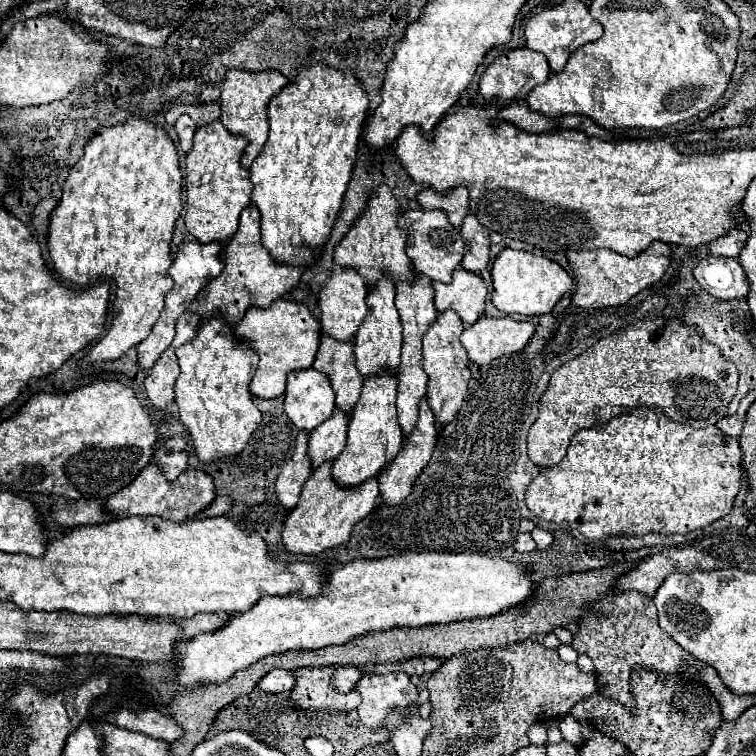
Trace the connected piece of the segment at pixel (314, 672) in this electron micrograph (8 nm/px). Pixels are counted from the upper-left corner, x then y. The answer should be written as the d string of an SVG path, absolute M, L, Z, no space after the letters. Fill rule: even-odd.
M334 666L307 667L294 671L296 687L290 691L290 699L304 711L328 709L328 711L344 711L357 709L361 703L358 692L342 693L332 687Z

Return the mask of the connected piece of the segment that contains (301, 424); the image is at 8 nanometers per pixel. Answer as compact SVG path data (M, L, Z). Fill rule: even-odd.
M316 369L288 373L284 393L284 411L300 431L312 431L324 423L336 405L332 403L332 387Z

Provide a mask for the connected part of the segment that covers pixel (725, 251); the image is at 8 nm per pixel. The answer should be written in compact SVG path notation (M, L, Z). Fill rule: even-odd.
M734 229L728 235L716 239L710 243L710 253L716 257L732 257L736 259L740 255L740 249L746 245L746 233L742 229Z

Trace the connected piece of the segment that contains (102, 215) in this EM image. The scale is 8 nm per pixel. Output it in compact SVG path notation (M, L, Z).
M130 117L120 125L100 129L86 145L84 157L72 167L64 193L58 207L50 217L48 249L54 269L60 277L74 281L78 285L92 283L94 279L114 279L116 299L114 299L114 319L110 331L84 355L84 363L114 361L124 355L136 343L150 333L152 325L158 321L164 309L164 295L172 287L168 269L172 265L170 241L174 223L182 211L182 171L178 165L178 153L174 141L166 131L146 119Z

